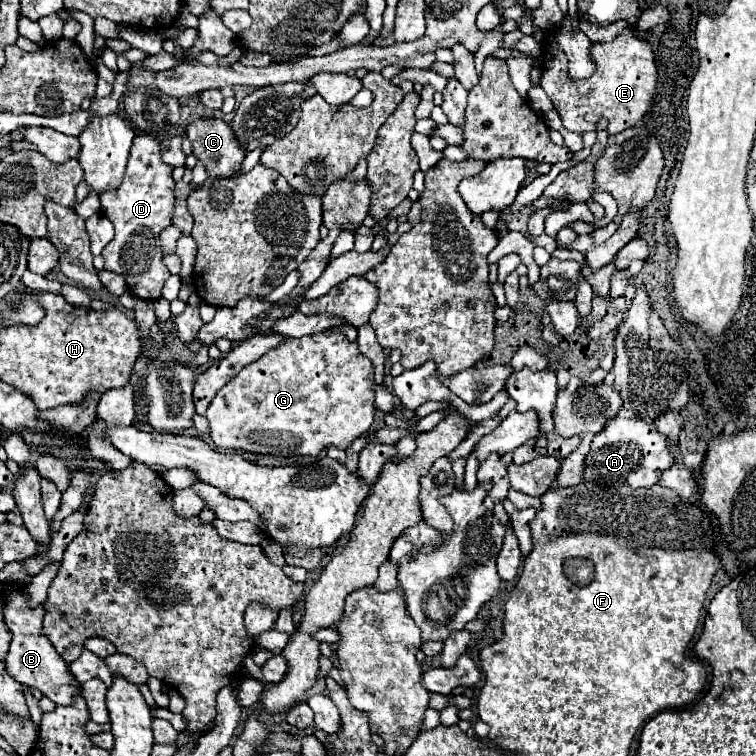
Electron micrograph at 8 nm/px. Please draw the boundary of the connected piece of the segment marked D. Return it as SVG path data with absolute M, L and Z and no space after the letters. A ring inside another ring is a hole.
M139 132L133 138L123 182L119 188L111 188L99 196L101 214L115 226L115 238L105 246L101 254L105 260L105 270L121 274L127 282L127 288L141 300L157 300L165 280L171 276L161 260L163 252L159 244L159 234L171 224L173 216L175 182L171 178L171 170L171 166L161 162L157 138Z

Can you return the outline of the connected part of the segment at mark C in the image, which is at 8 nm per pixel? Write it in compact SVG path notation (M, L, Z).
M201 118L201 120L187 124L185 134L193 144L195 158L205 164L205 168L211 176L225 176L227 178L227 176L233 176L239 172L243 158L247 156L247 150L245 148L241 150L239 142L235 138L235 132L231 130L231 126L227 122L217 120L217 118Z

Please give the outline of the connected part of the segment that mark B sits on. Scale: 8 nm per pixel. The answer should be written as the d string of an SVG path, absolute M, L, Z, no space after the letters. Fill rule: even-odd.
M7 586L5 598L9 598L9 606L5 606L5 622L13 634L13 642L11 642L11 648L7 654L9 674L19 684L27 684L31 688L41 690L55 704L71 706L75 694L79 692L79 684L73 680L73 674L69 672L67 662L57 654L53 644L49 644L47 638L41 634L41 622L43 622L43 614L45 614L43 606L33 608L33 610L27 606L25 586Z

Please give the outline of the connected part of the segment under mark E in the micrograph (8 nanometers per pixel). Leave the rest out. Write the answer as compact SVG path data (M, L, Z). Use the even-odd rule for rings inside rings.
M625 28L611 42L595 42L589 48L589 58L595 62L595 72L589 78L573 80L569 78L567 56L557 44L557 32L547 32L541 42L543 48L543 76L541 88L551 98L555 110L561 116L561 122L567 130L577 134L596 131L601 118L609 122L609 134L619 134L635 126L651 106L655 86L657 86L657 68L651 46L645 40L639 40L631 28Z

